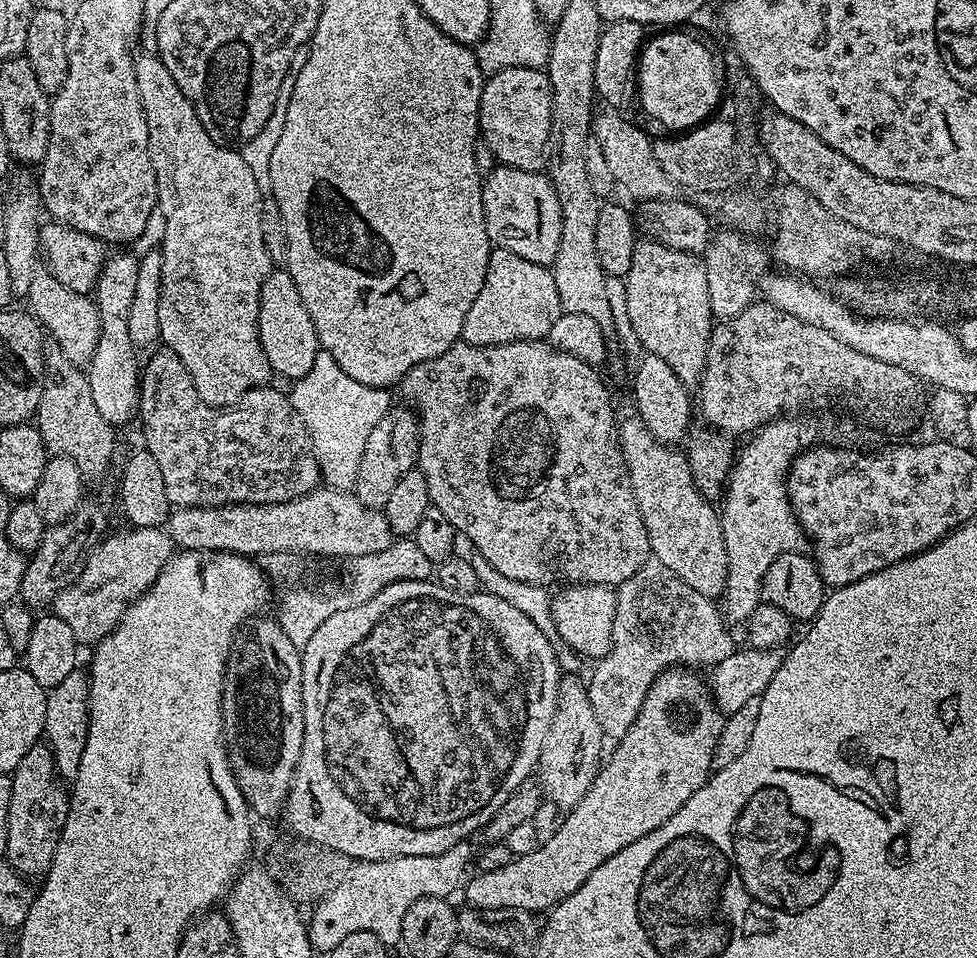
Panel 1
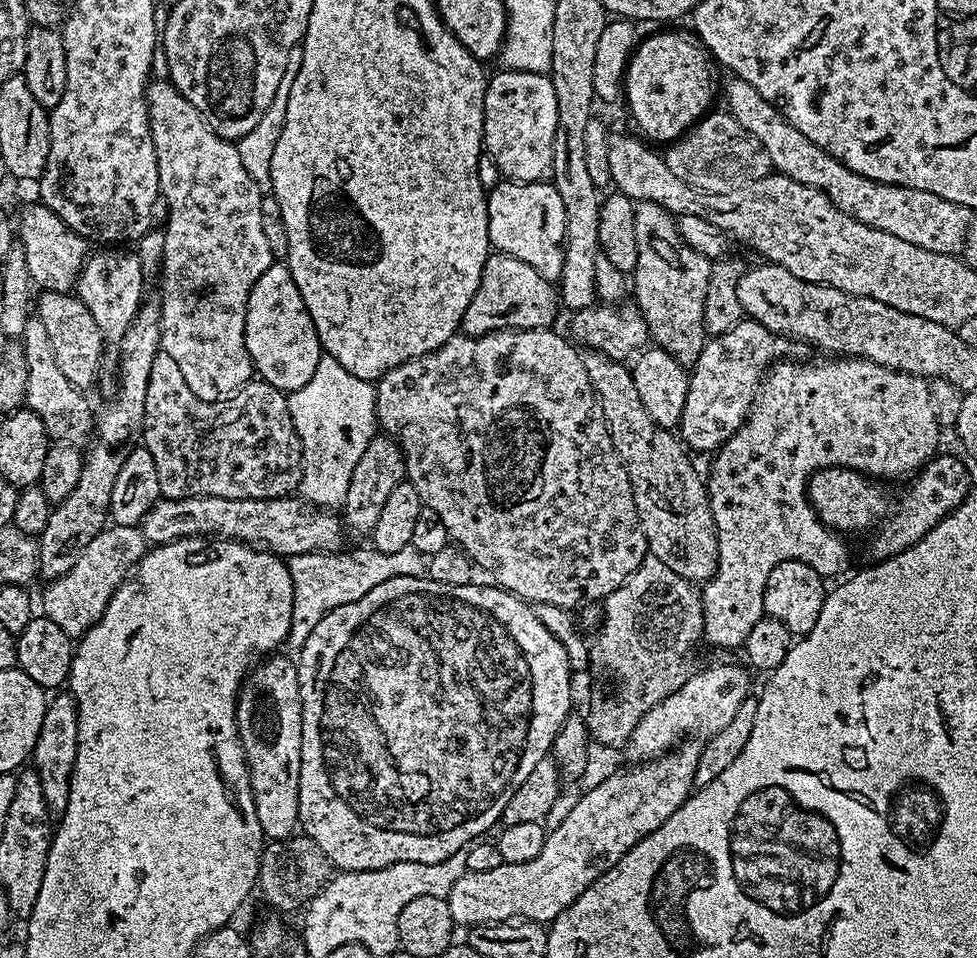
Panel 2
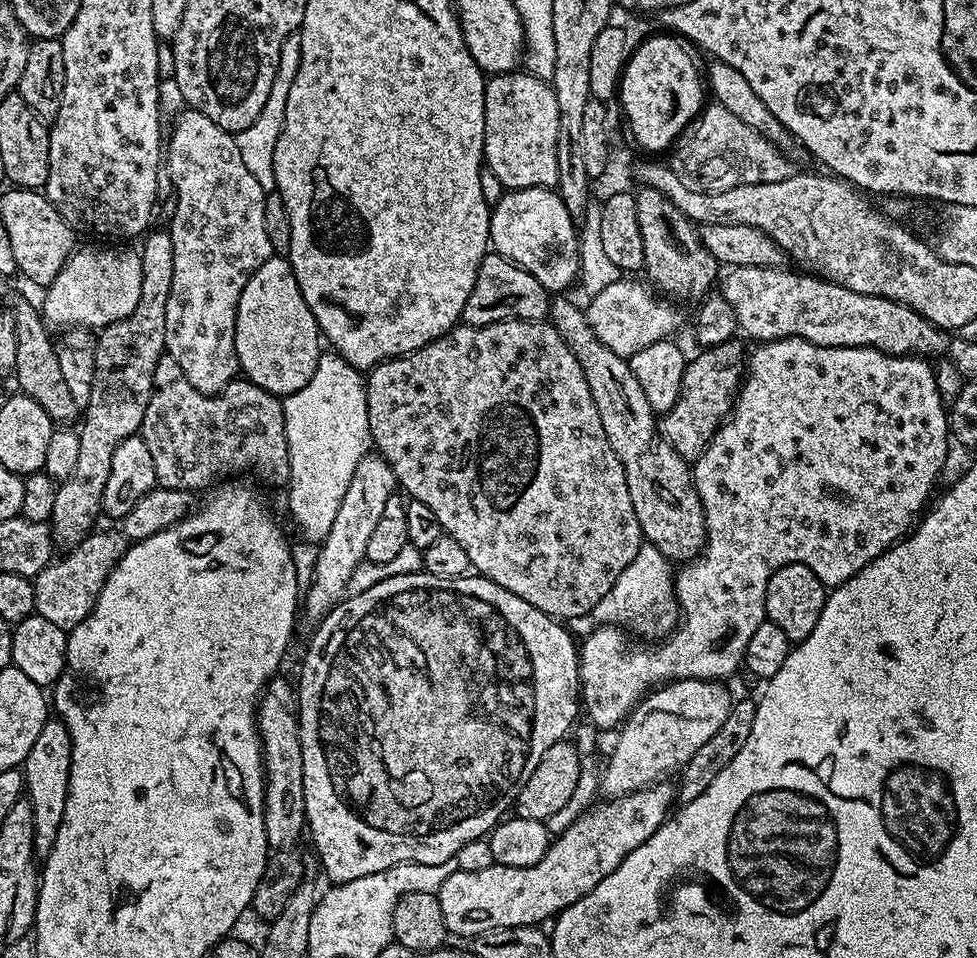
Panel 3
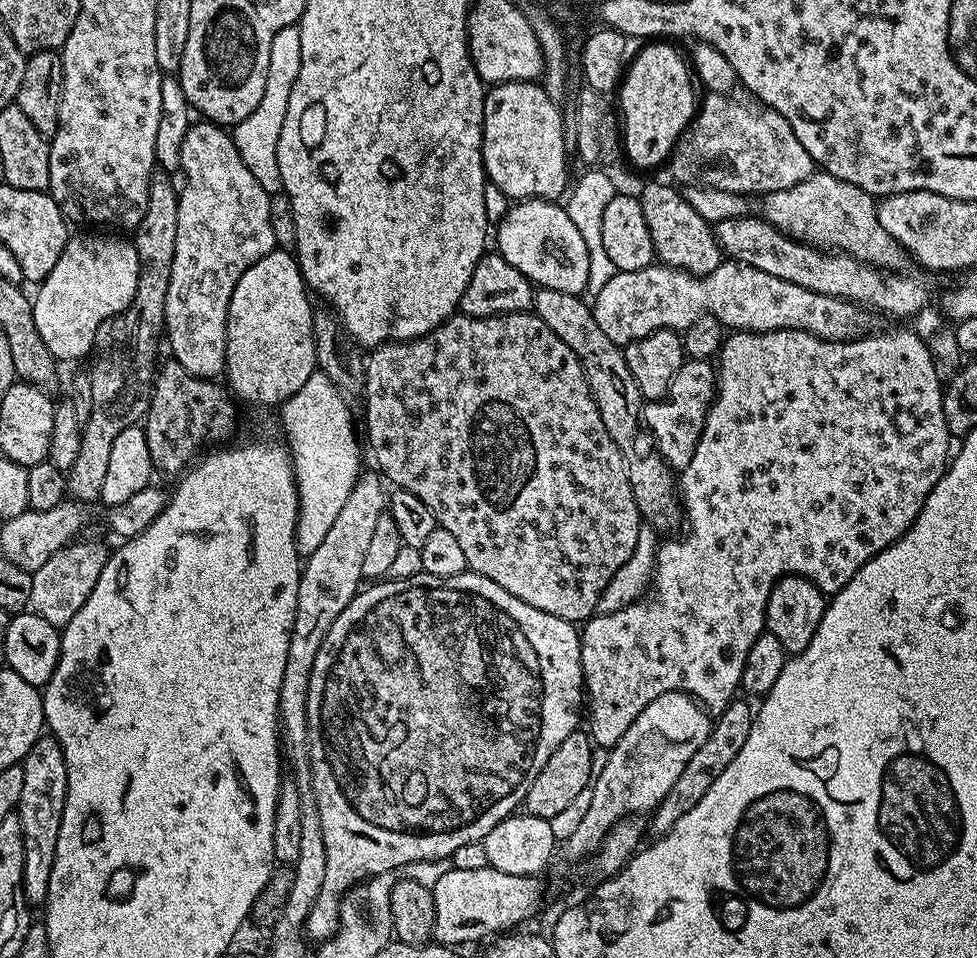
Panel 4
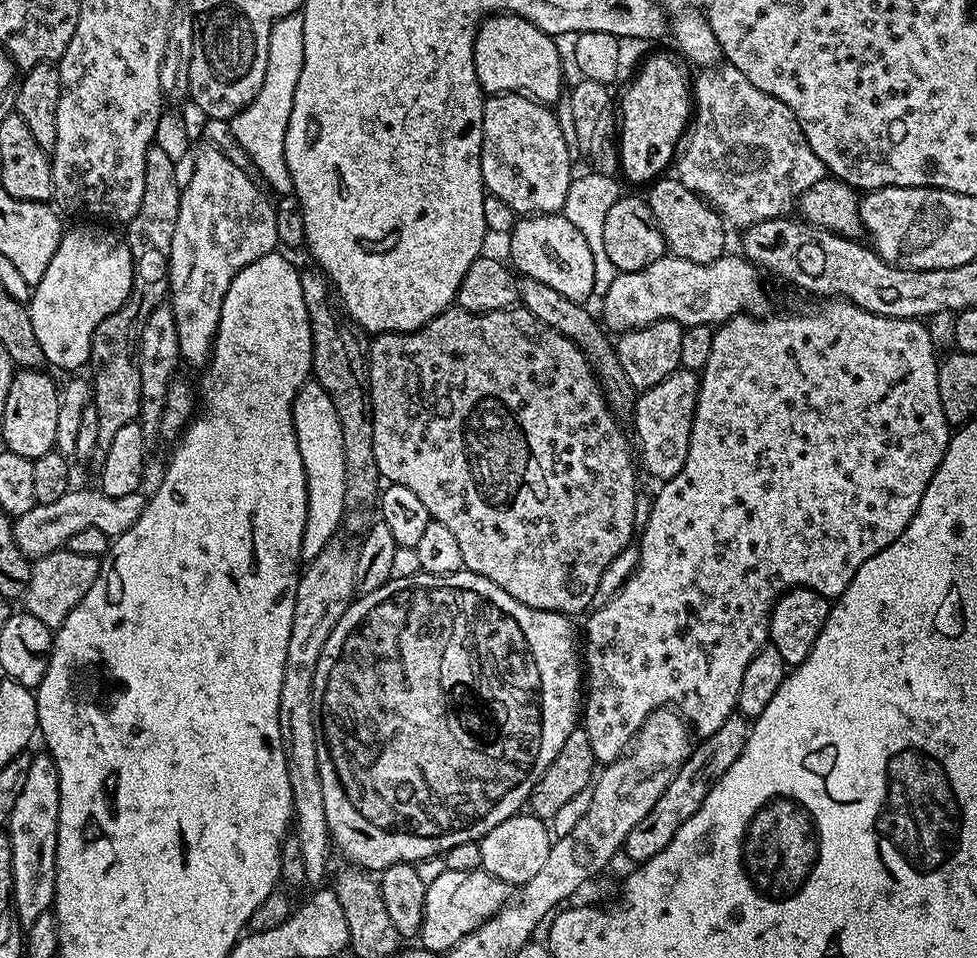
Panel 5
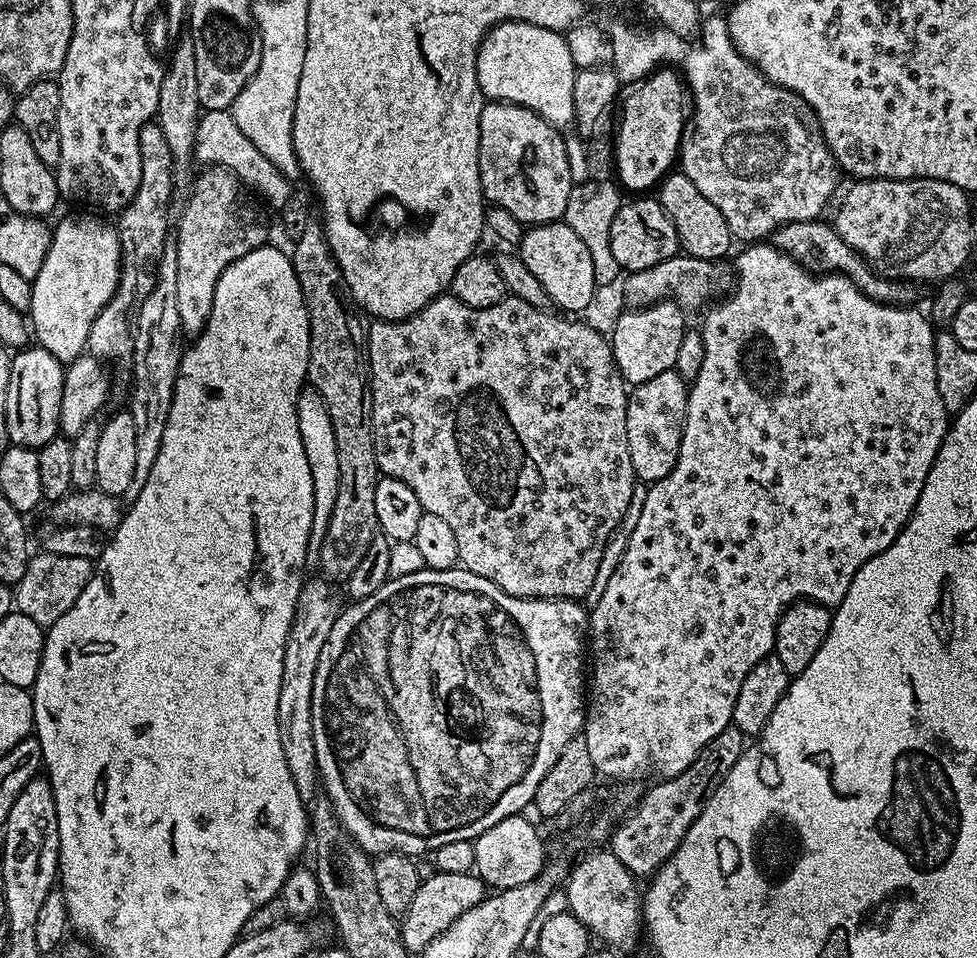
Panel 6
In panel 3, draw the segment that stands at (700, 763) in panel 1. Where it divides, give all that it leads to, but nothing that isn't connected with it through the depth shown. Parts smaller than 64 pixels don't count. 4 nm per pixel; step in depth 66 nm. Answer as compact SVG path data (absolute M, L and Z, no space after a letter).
M657 782L603 802L582 813L560 837L556 836L536 865L494 863L486 870L450 874L438 893L446 932L471 938L495 928L540 926L543 920L559 916L562 909L590 894L606 874L618 870L626 854L638 850L654 830L662 827L674 808L674 788L668 782Z

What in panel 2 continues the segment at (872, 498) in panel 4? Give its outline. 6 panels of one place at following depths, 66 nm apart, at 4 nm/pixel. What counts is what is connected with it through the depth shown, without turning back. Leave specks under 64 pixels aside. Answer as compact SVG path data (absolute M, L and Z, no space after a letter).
M824 358L828 360L812 360L809 364L795 364L792 360L781 359L767 369L760 385L760 391L752 402L752 410L744 419L744 425L736 431L730 439L721 444L711 457L712 469L706 472L706 487L710 510L714 514L714 526L718 538L718 562L716 573L702 588L704 605L704 633L703 639L712 643L716 648L736 648L743 645L745 638L754 630L754 622L758 622L766 614L764 611L764 587L766 578L770 578L770 570L778 566L778 562L797 560L806 562L818 575L825 578L839 577L848 564L848 548L844 545L845 537L839 532L833 532L816 516L812 503L808 501L808 479L819 472L821 468L852 468L866 476L879 478L881 481L896 480L899 476L911 477L920 471L933 456L937 455L942 429L940 420L936 416L936 405L932 402L932 390L929 381L922 376L911 376L905 372L895 372L886 366L878 366L878 362L870 362L859 358Z

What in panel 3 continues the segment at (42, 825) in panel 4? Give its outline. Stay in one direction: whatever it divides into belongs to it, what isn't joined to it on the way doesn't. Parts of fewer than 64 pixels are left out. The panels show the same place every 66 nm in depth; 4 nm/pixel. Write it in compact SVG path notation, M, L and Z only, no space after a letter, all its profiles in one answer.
M50 718L42 726L34 746L30 746L30 754L26 754L22 765L26 798L34 810L34 846L37 857L47 858L54 846L54 838L58 838L58 826L62 826L62 814L66 814L66 798L70 782L70 762L72 761L72 743L66 726L58 718Z

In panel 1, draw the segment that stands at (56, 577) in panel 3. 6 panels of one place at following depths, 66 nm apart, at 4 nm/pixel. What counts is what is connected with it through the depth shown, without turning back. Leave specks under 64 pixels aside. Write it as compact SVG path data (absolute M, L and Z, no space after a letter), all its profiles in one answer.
M163 527L132 528L127 531L120 532L117 536L105 535L104 539L88 553L88 561L85 562L82 574L76 583L70 585L66 590L62 590L62 594L58 594L58 598L53 600L50 605L51 611L58 618L62 618L62 622L66 622L66 626L70 626L74 638L81 645L95 646L104 637L111 634L129 604L133 600L137 600L143 592L148 591L148 587L155 582L160 571L166 566L166 562L174 555L172 539L168 537L168 533Z

